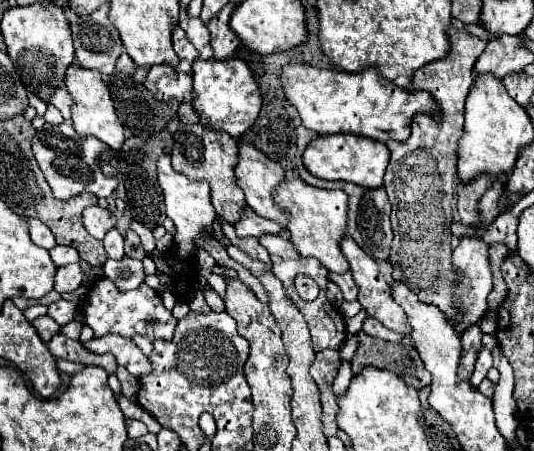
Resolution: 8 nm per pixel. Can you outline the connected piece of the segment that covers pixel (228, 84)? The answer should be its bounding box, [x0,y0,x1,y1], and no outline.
[194,57,262,139]

